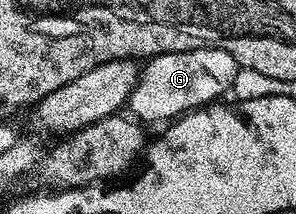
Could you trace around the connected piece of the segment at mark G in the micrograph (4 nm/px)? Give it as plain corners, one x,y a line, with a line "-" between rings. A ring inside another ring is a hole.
194,49
157,55
140,68
137,83
125,105
128,110
131,108
130,116
140,123
167,123
192,109
201,109
222,98
219,96
222,93
224,96
230,90
233,75
237,75
238,70
239,64
233,55
220,49

